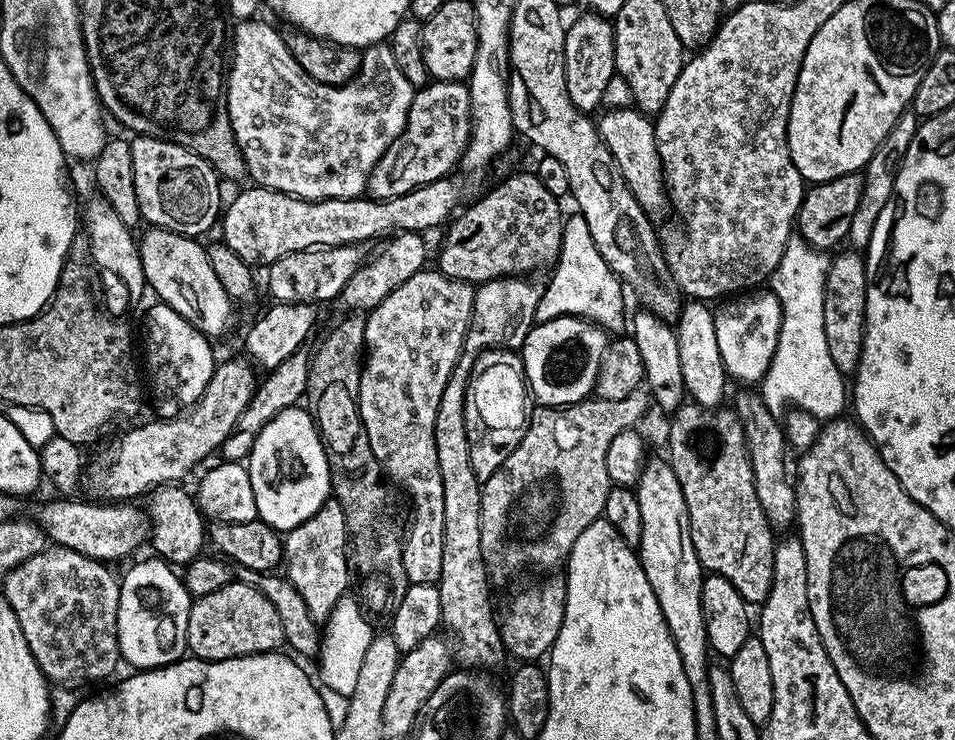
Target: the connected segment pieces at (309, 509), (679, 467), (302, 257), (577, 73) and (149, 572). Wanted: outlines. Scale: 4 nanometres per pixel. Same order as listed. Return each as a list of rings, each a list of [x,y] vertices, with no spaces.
[[[304,406],[282,410],[277,416],[270,418],[266,426],[262,426],[252,447],[252,453],[246,461],[246,467],[250,474],[250,486],[254,486],[257,517],[265,520],[271,528],[281,534],[294,526],[302,526],[302,522],[306,522],[310,514],[316,514],[334,492],[328,455],[320,441],[320,429],[317,421],[313,420],[311,411]]]
[[[685,402],[671,413],[672,425],[668,428],[668,453],[666,459],[672,465],[682,486],[682,498],[686,498],[686,510],[690,522],[690,538],[700,559],[701,569],[726,578],[742,594],[750,606],[763,605],[770,594],[774,578],[774,529],[769,524],[758,502],[758,490],[754,486],[754,470],[744,437],[744,427],[731,407],[703,408],[701,404]]]
[[[343,244],[333,248],[307,248],[305,252],[291,252],[267,265],[268,292],[273,301],[281,304],[316,304],[333,300],[350,282],[350,274],[358,270],[366,259],[364,244]]]
[[[591,10],[585,11],[585,16],[580,16],[576,21],[569,23],[567,25],[566,31],[564,33],[564,69],[566,70],[566,90],[570,94],[570,102],[574,102],[574,106],[579,110],[579,112],[585,114],[595,113],[595,108],[598,109],[604,103],[604,95],[606,94],[606,82],[610,82],[610,78],[617,75],[616,71],[616,29],[614,27],[613,21],[609,17],[602,16],[598,12],[593,12]]]
[[[159,559],[136,564],[120,580],[118,646],[123,663],[136,670],[164,668],[185,659],[188,652],[188,619],[193,597],[173,565]]]

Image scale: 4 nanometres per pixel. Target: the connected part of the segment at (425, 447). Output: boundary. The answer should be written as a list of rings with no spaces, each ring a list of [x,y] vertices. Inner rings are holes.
[[[421,270],[414,274],[414,278],[406,278],[398,290],[394,290],[389,296],[374,309],[371,309],[366,316],[366,334],[364,335],[364,346],[366,355],[362,361],[362,371],[360,374],[360,391],[358,393],[358,407],[360,409],[360,420],[364,424],[364,433],[368,439],[368,451],[377,465],[396,484],[401,484],[406,491],[412,495],[412,517],[408,520],[408,533],[403,533],[402,547],[398,552],[398,563],[404,569],[404,579],[411,584],[434,584],[439,585],[442,574],[442,530],[444,529],[444,519],[442,518],[442,474],[438,470],[438,454],[434,446],[434,422],[438,418],[438,402],[442,402],[442,390],[446,390],[446,382],[458,362],[460,352],[464,348],[464,335],[470,322],[470,314],[474,306],[474,294],[476,288],[466,283],[465,280],[451,280],[444,276],[439,270]]]

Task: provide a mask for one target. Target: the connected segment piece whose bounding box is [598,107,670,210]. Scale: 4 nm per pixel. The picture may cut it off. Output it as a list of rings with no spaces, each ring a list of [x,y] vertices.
[[[635,107],[614,108],[603,114],[605,116],[598,120],[600,136],[610,150],[612,160],[626,186],[630,186],[634,198],[638,198],[638,202],[646,210],[669,207],[670,197],[664,183],[664,167],[656,149],[655,123]]]

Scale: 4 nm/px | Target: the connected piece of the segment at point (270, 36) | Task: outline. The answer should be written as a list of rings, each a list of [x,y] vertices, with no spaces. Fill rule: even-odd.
[[[260,18],[239,21],[235,27],[236,32],[234,28],[230,36],[230,67],[226,72],[226,91],[228,93],[230,126],[234,130],[234,138],[242,150],[242,158],[248,167],[247,175],[253,176],[256,179],[253,181],[259,187],[272,188],[276,192],[285,192],[303,200],[363,197],[374,166],[399,140],[402,130],[406,126],[406,118],[410,114],[410,102],[414,95],[412,84],[406,82],[406,74],[402,74],[402,70],[398,70],[398,62],[394,62],[391,43],[369,44],[367,48],[363,49],[362,66],[354,79],[342,86],[326,86],[322,82],[314,82],[314,78],[310,78],[306,74],[306,70],[302,70],[302,66],[298,66],[298,62],[294,62],[294,54],[290,54],[290,50],[286,50],[283,35],[279,31],[275,32],[270,25],[263,24]]]

